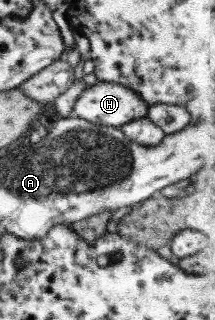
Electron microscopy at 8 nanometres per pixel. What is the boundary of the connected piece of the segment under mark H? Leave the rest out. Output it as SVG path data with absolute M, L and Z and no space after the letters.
M97 82L87 85L72 106L71 116L106 127L120 127L130 120L145 117L148 104L136 92L117 83Z

